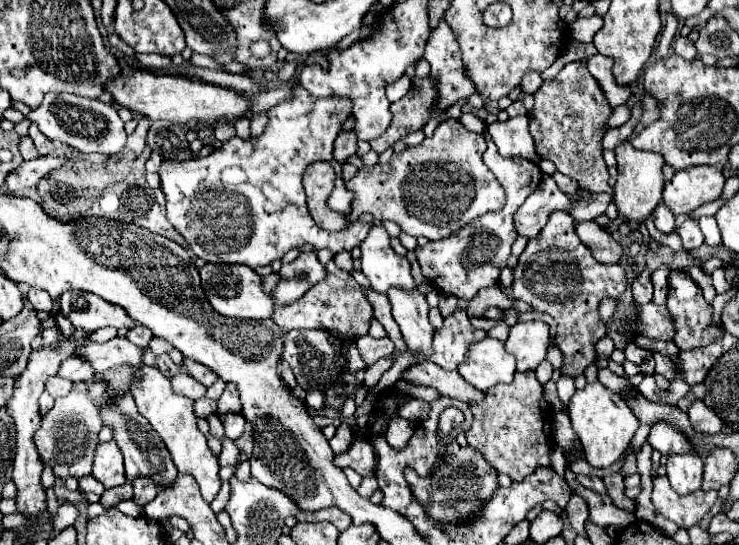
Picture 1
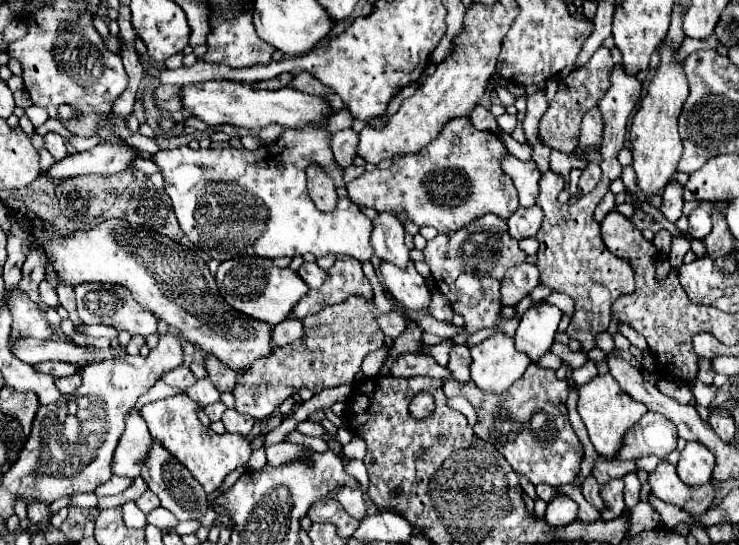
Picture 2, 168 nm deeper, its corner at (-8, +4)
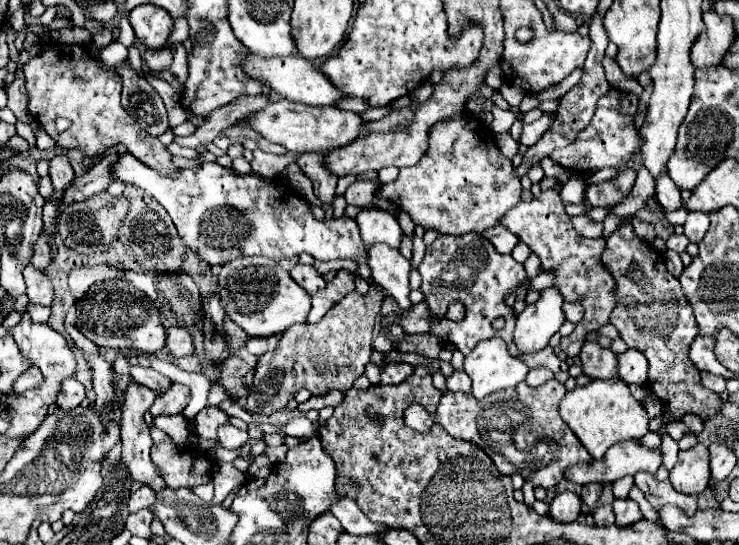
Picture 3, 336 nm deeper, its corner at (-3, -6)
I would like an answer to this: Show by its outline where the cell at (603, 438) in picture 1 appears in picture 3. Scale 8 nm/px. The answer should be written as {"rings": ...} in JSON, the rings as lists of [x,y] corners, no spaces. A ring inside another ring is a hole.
{"rings":[[[596,379],[584,387],[576,387],[566,393],[558,411],[594,459],[602,459],[604,451],[622,439],[640,439],[648,433],[646,409],[630,395],[630,389],[622,379]]]}

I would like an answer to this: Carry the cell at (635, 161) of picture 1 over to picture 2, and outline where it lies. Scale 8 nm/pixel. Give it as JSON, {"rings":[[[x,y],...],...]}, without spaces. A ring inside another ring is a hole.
{"rings":[[[663,47],[659,55],[661,55],[661,65],[647,89],[647,95],[641,101],[639,111],[633,117],[633,125],[629,131],[637,185],[641,193],[645,193],[647,197],[661,195],[665,185],[677,173],[677,163],[683,151],[681,137],[677,133],[677,117],[681,113],[681,105],[685,103],[685,97],[689,95],[689,85],[685,81],[685,75],[681,73],[681,63],[673,63],[675,49]]]}

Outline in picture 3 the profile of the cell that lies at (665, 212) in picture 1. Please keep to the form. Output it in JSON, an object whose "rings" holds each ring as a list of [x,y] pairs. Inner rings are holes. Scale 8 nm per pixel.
{"rings":[[[662,171],[662,173],[656,177],[656,201],[660,203],[660,207],[664,209],[664,213],[676,211],[676,209],[682,205],[680,189],[678,189],[676,183],[670,179],[668,171]]]}

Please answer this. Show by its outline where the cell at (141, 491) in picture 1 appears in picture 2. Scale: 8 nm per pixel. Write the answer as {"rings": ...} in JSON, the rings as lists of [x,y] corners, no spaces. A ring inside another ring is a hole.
{"rings":[[[147,489],[135,503],[137,503],[137,507],[139,507],[143,513],[149,513],[149,511],[153,511],[155,507],[159,507],[159,497]]]}

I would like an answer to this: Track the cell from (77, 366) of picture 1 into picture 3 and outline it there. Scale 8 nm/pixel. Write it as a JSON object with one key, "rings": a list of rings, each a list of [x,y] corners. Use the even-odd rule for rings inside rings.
{"rings":[[[28,367],[28,369],[14,381],[12,391],[20,395],[20,393],[32,389],[32,387],[38,387],[38,385],[40,385],[40,371],[36,371],[36,367]]]}

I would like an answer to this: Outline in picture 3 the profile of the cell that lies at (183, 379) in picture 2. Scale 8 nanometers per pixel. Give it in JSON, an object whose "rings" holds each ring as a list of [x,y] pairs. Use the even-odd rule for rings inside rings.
{"rings":[[[132,365],[132,367],[130,367],[130,377],[132,377],[136,383],[146,385],[146,387],[152,389],[152,391],[156,391],[156,387],[164,387],[164,383],[172,385],[170,379],[166,379],[164,375],[156,373],[154,369],[146,369],[146,367],[142,367],[142,365]]]}

